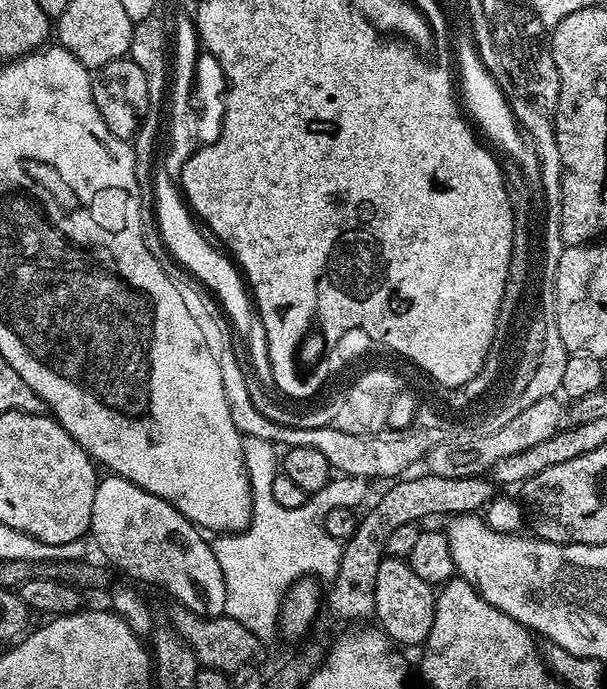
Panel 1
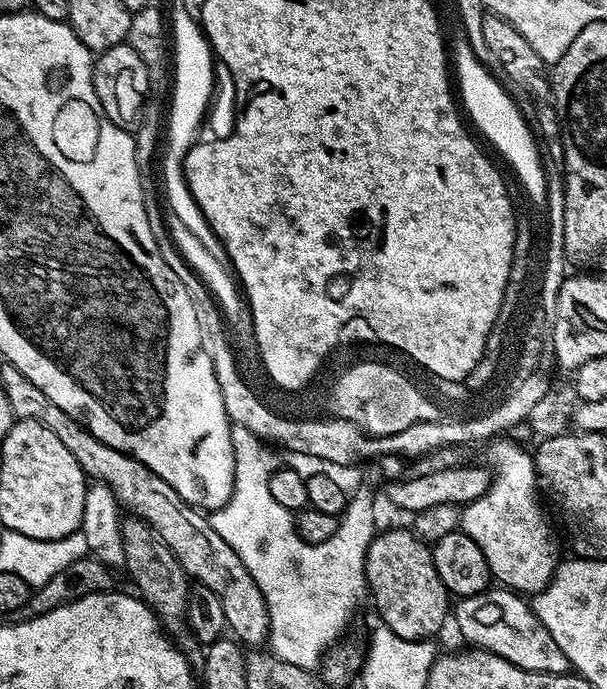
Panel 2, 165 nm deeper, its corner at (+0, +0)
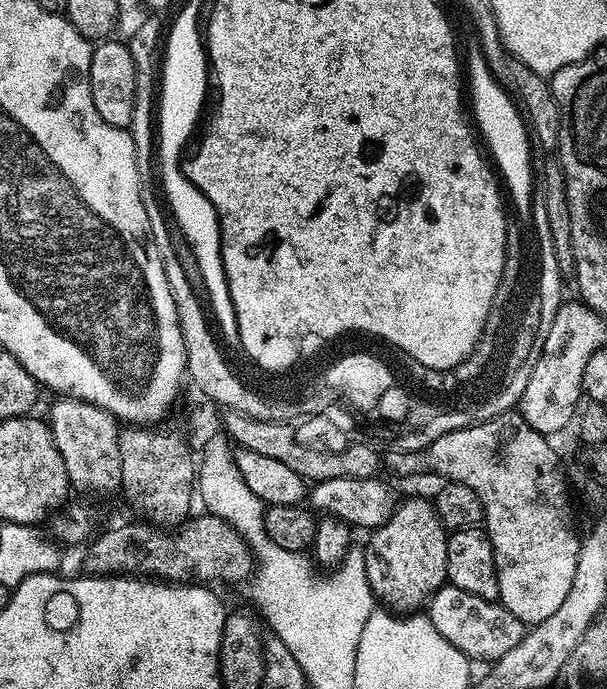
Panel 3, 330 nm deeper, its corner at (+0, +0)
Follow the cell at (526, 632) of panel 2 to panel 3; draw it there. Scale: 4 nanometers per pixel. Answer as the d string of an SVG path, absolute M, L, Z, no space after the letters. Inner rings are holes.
M451 586L439 588L432 595L426 605L426 615L434 630L438 630L438 634L442 634L442 638L446 638L450 646L462 650L462 654L466 654L472 662L495 662L498 658L510 654L510 650L514 650L518 642L522 642L526 631L526 625L514 618L514 614L510 614L510 610L506 610L503 604L478 598L478 594L466 594L466 590Z

